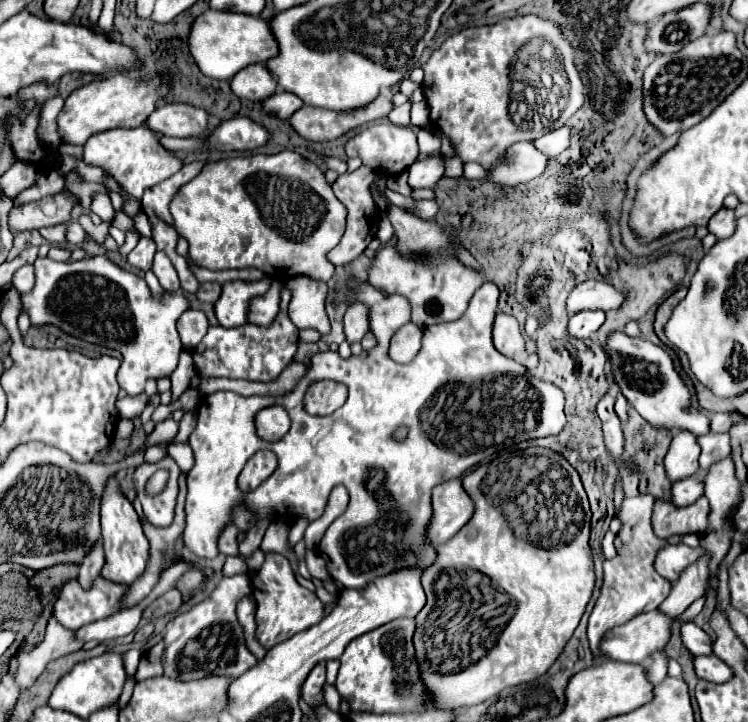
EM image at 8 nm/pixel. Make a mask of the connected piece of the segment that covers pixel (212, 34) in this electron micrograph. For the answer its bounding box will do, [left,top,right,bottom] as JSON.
[187,10,279,80]

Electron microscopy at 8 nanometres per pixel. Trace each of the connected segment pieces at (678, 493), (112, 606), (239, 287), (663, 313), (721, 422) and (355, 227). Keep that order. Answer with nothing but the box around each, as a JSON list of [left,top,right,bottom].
[[671,476,703,508],[53,576,127,630],[215,278,269,328],[655,288,687,340],[709,414,731,432],[329,166,379,266]]

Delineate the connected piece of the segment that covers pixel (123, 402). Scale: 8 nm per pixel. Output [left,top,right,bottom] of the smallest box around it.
[117,394,147,418]

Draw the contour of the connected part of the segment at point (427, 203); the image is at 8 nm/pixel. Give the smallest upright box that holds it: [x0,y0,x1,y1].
[417,200,437,220]

